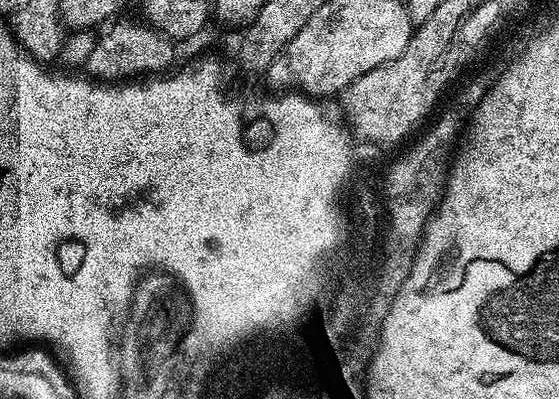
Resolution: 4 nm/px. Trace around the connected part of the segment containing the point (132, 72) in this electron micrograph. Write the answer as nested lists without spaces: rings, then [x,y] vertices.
[[[123,19],[104,29],[109,31],[101,30],[96,35],[96,44],[86,64],[87,74],[97,81],[128,81],[133,77],[167,72],[176,59],[173,40],[147,21],[135,23],[132,19]]]

